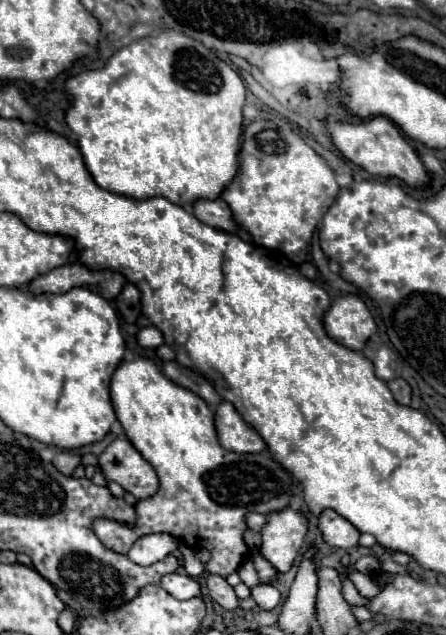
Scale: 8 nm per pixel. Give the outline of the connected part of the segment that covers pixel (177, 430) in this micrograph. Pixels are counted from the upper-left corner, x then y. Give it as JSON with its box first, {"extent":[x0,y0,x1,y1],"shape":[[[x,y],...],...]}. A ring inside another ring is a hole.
{"extent":[93,356,291,578],"shape":[[[147,356],[123,360],[117,366],[111,376],[111,402],[117,420],[125,430],[125,436],[129,438],[129,442],[133,442],[135,450],[155,468],[159,476],[159,492],[135,504],[137,526],[129,528],[117,524],[115,520],[95,520],[93,532],[107,548],[119,554],[127,554],[131,544],[145,534],[167,532],[183,540],[191,548],[199,546],[211,552],[211,560],[205,564],[205,574],[219,574],[225,578],[235,572],[243,564],[243,560],[249,558],[249,548],[243,542],[243,532],[247,530],[245,516],[249,512],[269,514],[273,510],[287,508],[291,500],[291,476],[269,454],[237,454],[225,450],[217,440],[213,412],[209,410],[209,406],[191,390],[185,390],[183,386],[177,386],[175,382],[165,378],[159,366]]]}

